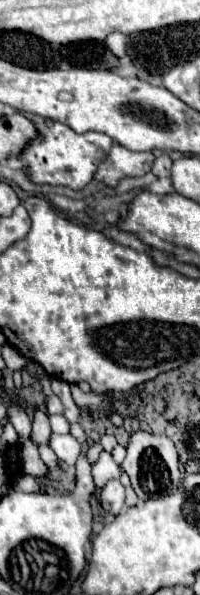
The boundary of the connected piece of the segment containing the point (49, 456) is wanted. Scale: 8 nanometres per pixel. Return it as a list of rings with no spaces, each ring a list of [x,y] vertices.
[[[36,445],[39,454],[41,454],[41,460],[49,466],[49,468],[57,468],[57,456],[55,452],[49,448],[48,445]]]

